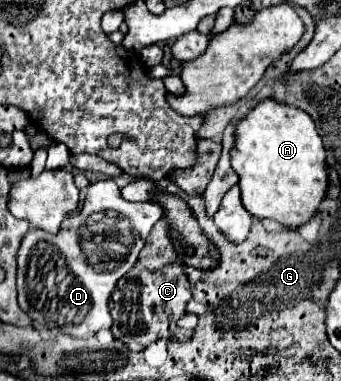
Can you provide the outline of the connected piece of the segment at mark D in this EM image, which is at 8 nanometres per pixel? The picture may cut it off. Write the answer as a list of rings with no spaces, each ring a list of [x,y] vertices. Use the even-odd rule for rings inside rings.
[[[102,179],[88,185],[84,207],[78,215],[68,217],[58,235],[50,235],[40,229],[30,229],[18,249],[18,305],[34,319],[38,317],[46,327],[58,327],[62,333],[84,339],[102,329],[110,329],[112,317],[108,311],[108,297],[114,291],[118,279],[126,275],[138,261],[138,253],[148,237],[152,225],[162,219],[162,207],[156,201],[130,203],[120,195],[114,179]]]

